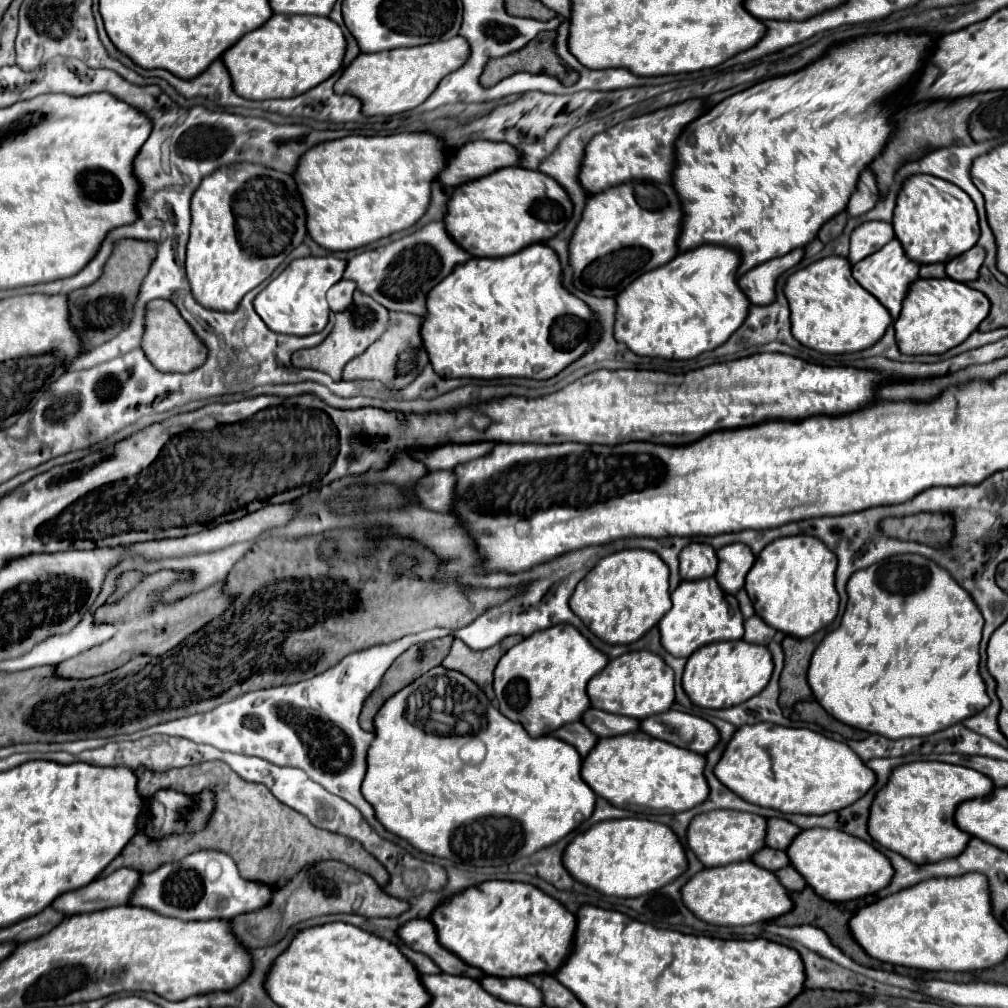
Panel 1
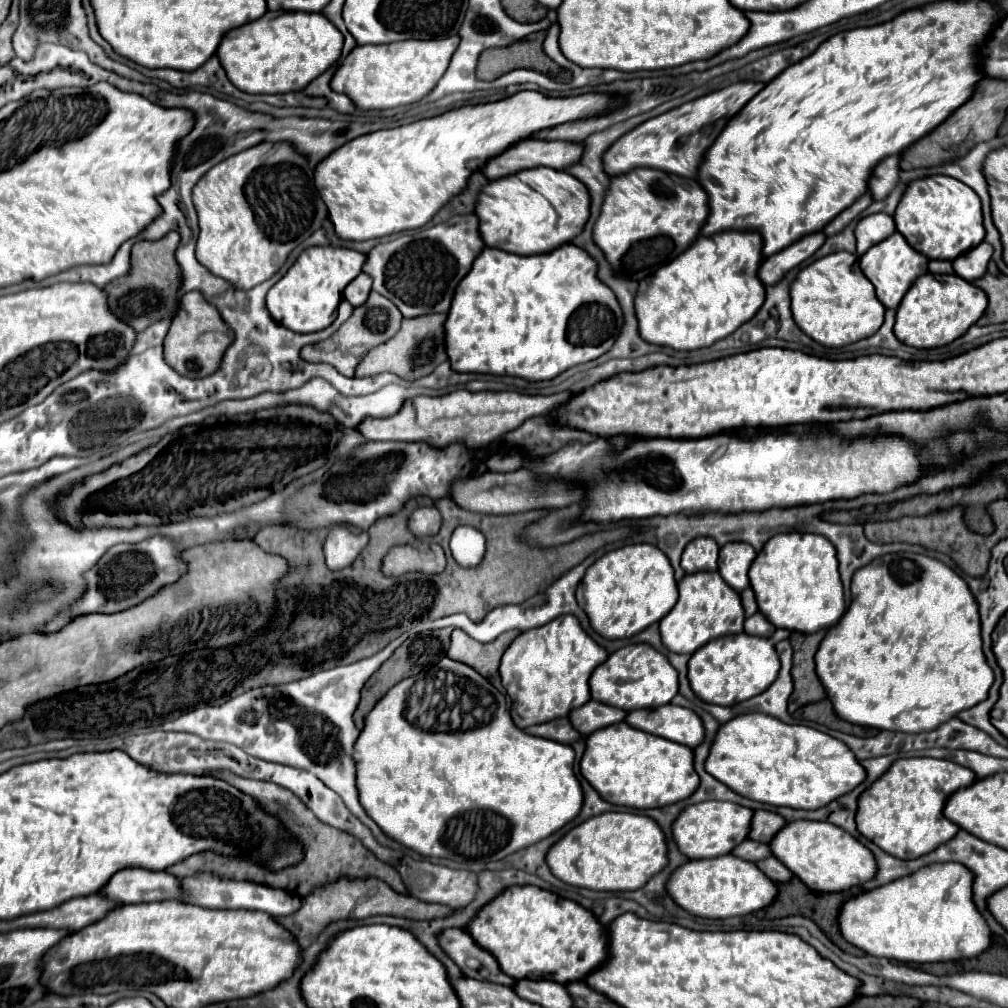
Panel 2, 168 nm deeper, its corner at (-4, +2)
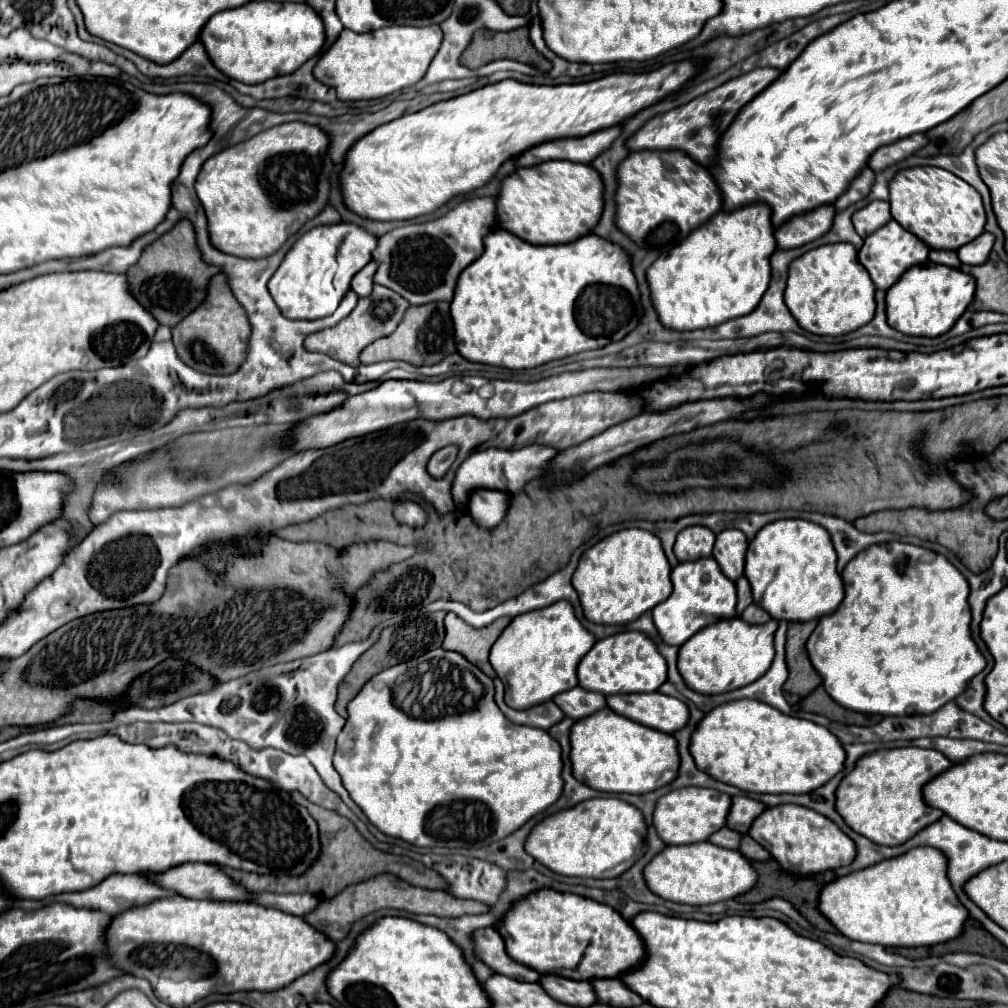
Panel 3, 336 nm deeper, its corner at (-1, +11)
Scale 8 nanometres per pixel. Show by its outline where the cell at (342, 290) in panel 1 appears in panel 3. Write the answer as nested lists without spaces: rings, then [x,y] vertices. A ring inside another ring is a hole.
[[[371,261],[367,267],[363,267],[363,271],[359,271],[359,275],[355,275],[355,279],[351,281],[351,289],[359,295],[359,297],[367,297],[373,291],[373,275],[377,271],[377,263]]]

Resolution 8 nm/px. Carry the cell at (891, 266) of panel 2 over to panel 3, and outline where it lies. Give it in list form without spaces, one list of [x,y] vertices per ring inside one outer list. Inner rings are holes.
[[[891,219],[887,225],[879,227],[877,231],[865,237],[863,247],[859,249],[859,263],[869,271],[875,287],[881,291],[887,291],[909,267],[925,263],[927,255],[929,255],[929,247],[921,239],[905,231],[897,221]]]

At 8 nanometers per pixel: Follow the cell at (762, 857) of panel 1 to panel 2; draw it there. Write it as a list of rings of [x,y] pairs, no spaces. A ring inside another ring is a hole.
[[[748,840],[748,842],[746,842],[746,844],[742,844],[740,848],[734,848],[734,854],[736,854],[738,858],[750,860],[750,862],[758,862],[758,860],[764,860],[764,858],[772,856],[772,852],[770,852],[770,846],[768,846],[768,844],[754,842],[754,840]]]

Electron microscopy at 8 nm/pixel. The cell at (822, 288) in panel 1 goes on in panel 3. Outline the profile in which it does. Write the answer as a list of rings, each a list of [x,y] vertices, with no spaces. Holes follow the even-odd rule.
[[[849,243],[815,247],[789,265],[785,303],[797,323],[815,335],[845,335],[867,325],[875,315],[875,285],[867,269],[857,261],[857,249]]]

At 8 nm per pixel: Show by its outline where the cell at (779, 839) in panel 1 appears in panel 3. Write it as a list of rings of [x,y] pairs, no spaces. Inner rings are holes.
[[[745,795],[731,797],[731,809],[727,813],[727,827],[739,833],[747,833],[751,823],[755,821],[755,817],[763,813],[763,809],[765,809],[763,803],[753,801]]]

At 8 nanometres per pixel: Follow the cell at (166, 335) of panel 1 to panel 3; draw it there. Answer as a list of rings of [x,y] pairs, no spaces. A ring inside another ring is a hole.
[[[219,273],[209,283],[209,293],[205,303],[201,303],[187,319],[183,319],[177,327],[173,327],[173,343],[179,357],[197,371],[211,375],[231,375],[235,373],[247,357],[251,323],[247,319],[245,309],[235,299],[229,289],[227,275]]]

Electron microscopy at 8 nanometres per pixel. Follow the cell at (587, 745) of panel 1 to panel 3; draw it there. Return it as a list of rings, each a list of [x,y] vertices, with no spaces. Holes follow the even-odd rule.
[[[493,679],[495,683],[495,701],[499,705],[499,709],[503,711],[503,715],[517,723],[517,725],[529,725],[529,727],[541,727],[541,729],[549,729],[553,723],[559,723],[563,719],[563,711],[553,703],[553,701],[545,701],[537,707],[529,707],[523,711],[511,709],[505,705],[503,701],[503,685],[499,679]]]

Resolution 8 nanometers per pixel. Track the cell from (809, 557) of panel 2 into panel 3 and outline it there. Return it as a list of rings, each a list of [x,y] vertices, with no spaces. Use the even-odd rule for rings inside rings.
[[[779,519],[767,523],[753,541],[749,541],[745,557],[745,577],[751,583],[755,605],[763,607],[773,619],[811,621],[837,611],[843,601],[843,581],[837,573],[837,555],[831,537],[823,527],[805,519]]]

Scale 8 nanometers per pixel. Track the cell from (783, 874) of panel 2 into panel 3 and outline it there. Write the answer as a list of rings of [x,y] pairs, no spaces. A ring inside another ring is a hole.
[[[743,835],[739,851],[751,861],[767,861],[767,859],[771,859],[771,855],[757,841],[753,841],[749,835]]]

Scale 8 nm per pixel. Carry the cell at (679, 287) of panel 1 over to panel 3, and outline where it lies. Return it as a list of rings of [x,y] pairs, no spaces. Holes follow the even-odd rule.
[[[751,203],[733,211],[719,211],[691,231],[683,243],[661,253],[647,269],[647,281],[657,315],[665,327],[693,331],[751,313],[769,287],[769,259],[777,249],[771,207]]]

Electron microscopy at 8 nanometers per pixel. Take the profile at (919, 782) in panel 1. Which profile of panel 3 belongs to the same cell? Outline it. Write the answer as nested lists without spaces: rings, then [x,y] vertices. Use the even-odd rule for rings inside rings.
[[[901,747],[867,753],[859,757],[855,769],[841,779],[835,791],[835,809],[853,831],[865,835],[873,843],[901,845],[943,815],[923,801],[921,787],[949,767],[951,761],[935,749]]]

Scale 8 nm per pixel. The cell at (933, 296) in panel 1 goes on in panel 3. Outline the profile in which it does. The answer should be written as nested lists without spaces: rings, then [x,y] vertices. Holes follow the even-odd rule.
[[[935,263],[915,265],[907,269],[891,289],[887,289],[887,323],[905,335],[939,337],[957,323],[967,305],[973,301],[973,293],[975,279],[961,269]]]

